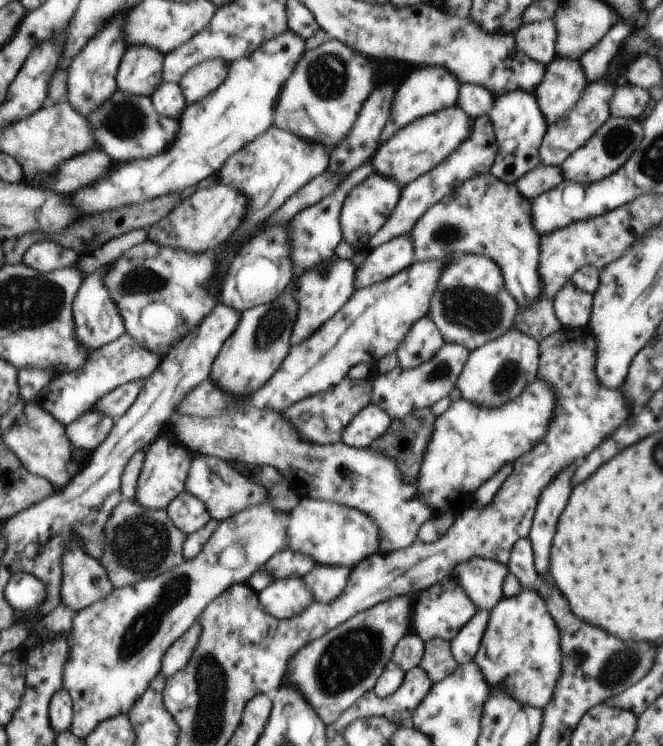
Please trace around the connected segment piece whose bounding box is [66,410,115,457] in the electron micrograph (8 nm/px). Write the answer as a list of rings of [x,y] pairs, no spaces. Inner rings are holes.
[[[93,410],[69,425],[66,433],[77,448],[87,452],[88,457],[91,452],[95,452],[104,444],[113,430],[114,423],[115,420],[111,417],[106,417],[97,410]]]

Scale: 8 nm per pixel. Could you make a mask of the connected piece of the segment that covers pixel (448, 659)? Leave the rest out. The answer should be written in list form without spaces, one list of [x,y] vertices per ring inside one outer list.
[[[432,639],[423,643],[425,653],[419,667],[433,684],[450,675],[458,664],[451,656],[450,644],[447,641]]]

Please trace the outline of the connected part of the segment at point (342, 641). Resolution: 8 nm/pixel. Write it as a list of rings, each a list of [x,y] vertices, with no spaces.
[[[400,596],[380,602],[344,620],[323,637],[308,642],[289,660],[282,684],[293,687],[321,722],[325,726],[331,725],[353,702],[372,690],[384,672],[387,660],[392,658],[391,652],[407,632],[409,614],[409,600],[406,596]]]

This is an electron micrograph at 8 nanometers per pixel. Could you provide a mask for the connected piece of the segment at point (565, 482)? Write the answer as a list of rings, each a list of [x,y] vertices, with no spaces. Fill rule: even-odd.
[[[577,464],[565,467],[565,472],[555,477],[548,485],[545,485],[540,494],[539,504],[536,505],[535,518],[533,518],[528,539],[532,548],[532,559],[536,574],[549,579],[547,576],[548,562],[551,560],[552,538],[555,536],[557,518],[561,510],[565,508],[569,490],[571,490],[571,476]]]

